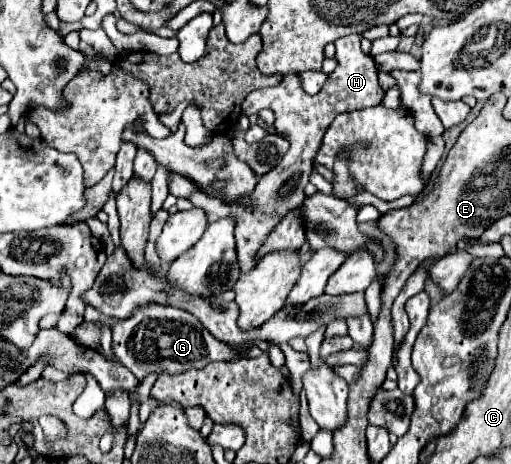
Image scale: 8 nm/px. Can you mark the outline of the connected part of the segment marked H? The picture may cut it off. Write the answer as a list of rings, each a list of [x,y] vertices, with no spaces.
[[[351,34],[343,36],[341,42],[337,40],[338,65],[327,78],[323,90],[319,94],[307,94],[301,86],[299,74],[287,74],[279,86],[263,88],[251,92],[243,102],[243,114],[251,116],[257,114],[261,108],[271,108],[275,112],[275,130],[279,136],[291,142],[289,152],[283,156],[283,160],[261,180],[257,182],[255,190],[247,196],[239,196],[239,202],[235,200],[223,200],[209,194],[193,194],[191,202],[193,206],[203,206],[211,218],[225,218],[235,216],[237,228],[235,228],[235,240],[237,240],[237,258],[239,268],[243,274],[251,272],[255,268],[255,254],[263,246],[263,240],[273,232],[273,228],[293,210],[297,208],[307,196],[305,186],[309,182],[309,174],[313,170],[313,158],[319,150],[319,144],[323,140],[325,130],[333,122],[333,118],[339,112],[351,112],[351,110],[363,110],[381,104],[383,90],[379,88],[378,70],[374,60],[363,54],[361,50],[361,36]]]

